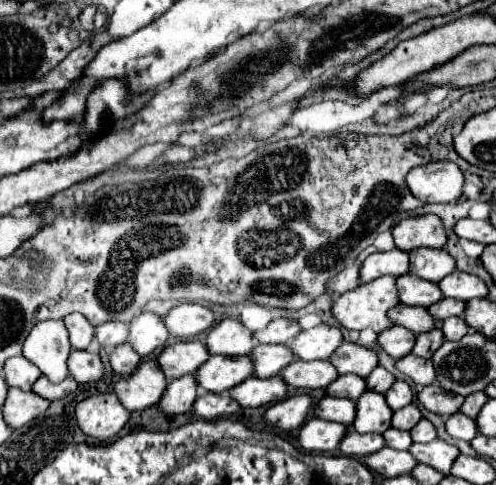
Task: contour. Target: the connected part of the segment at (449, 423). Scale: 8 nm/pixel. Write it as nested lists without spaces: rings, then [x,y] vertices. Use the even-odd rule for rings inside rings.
[[[455,412],[453,416],[449,416],[445,420],[445,430],[451,438],[465,440],[465,442],[471,442],[471,438],[475,438],[475,434],[477,434],[475,420],[465,418],[465,414],[459,414],[459,412]]]

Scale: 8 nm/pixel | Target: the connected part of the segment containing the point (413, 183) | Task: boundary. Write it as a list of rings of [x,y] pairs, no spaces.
[[[453,162],[415,166],[407,174],[407,186],[421,202],[457,202],[463,182],[463,172]]]

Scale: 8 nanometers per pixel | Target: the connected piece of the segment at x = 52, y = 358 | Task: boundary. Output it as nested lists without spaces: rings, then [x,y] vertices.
[[[47,320],[35,324],[23,344],[23,356],[33,362],[51,382],[61,382],[69,376],[69,352],[71,344],[67,342],[67,328],[63,326],[63,320]]]

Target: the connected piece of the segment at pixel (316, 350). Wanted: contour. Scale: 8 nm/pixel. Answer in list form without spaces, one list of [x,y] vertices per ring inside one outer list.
[[[319,324],[315,328],[303,330],[303,334],[299,334],[289,348],[297,360],[327,360],[339,344],[341,330]]]

